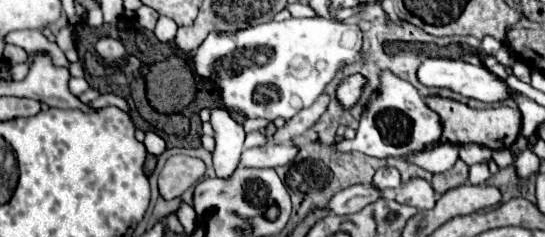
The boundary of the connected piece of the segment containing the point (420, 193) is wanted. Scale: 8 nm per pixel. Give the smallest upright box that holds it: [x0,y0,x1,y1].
[394,177,436,211]

